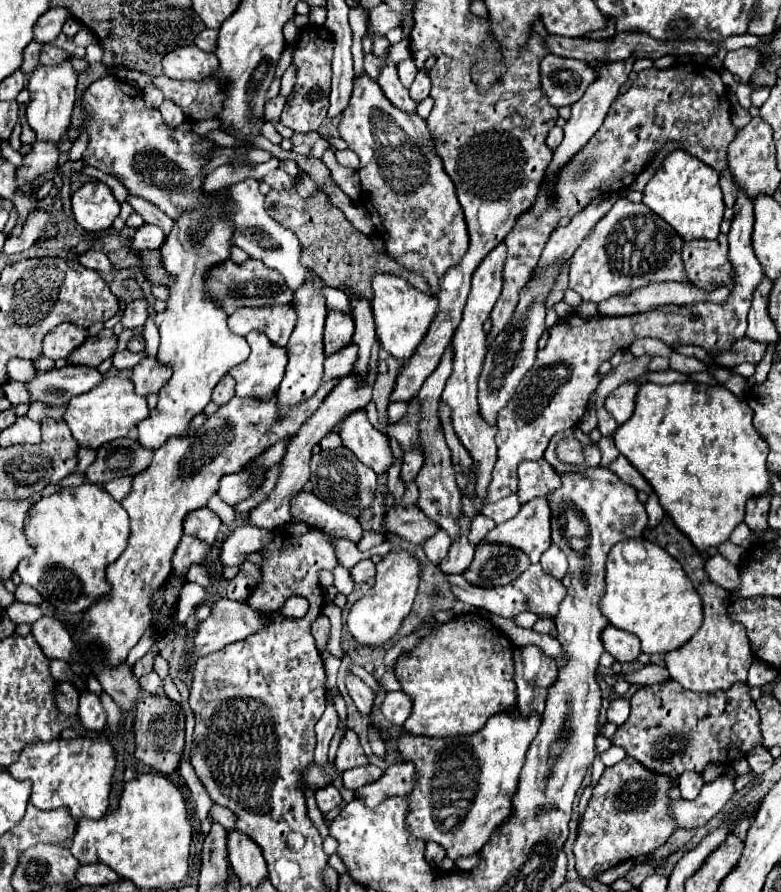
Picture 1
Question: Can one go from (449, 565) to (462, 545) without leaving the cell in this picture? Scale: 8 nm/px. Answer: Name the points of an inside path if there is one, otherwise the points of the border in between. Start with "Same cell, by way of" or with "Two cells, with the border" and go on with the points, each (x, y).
Same cell, by way of (459, 564)

